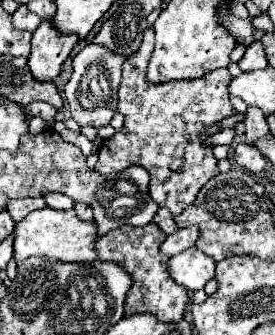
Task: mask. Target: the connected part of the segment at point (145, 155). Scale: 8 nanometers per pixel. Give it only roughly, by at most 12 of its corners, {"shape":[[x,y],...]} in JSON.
{"shape":[[153,29],[123,63],[123,129],[95,171],[145,167],[179,215],[219,173],[201,135],[235,113],[231,75],[147,81]]}

